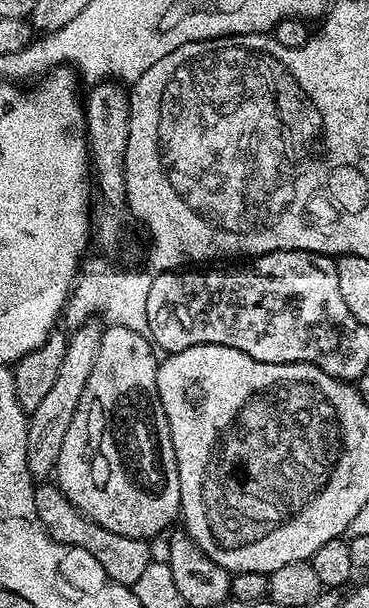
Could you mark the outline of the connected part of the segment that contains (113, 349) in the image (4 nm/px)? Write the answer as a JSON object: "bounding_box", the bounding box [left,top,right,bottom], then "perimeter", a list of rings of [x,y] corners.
{"bounding_box":[53,326,181,541],"perimeter":[[[108,326],[104,330],[101,337],[101,349],[97,349],[97,361],[93,361],[93,373],[89,373],[89,381],[85,381],[85,393],[81,393],[81,401],[77,405],[77,413],[73,413],[73,421],[69,424],[69,429],[65,432],[65,442],[61,444],[61,457],[57,457],[57,465],[55,466],[55,474],[53,476],[54,482],[65,493],[65,497],[74,505],[79,512],[87,519],[92,519],[97,525],[101,525],[101,529],[109,529],[109,533],[121,533],[121,537],[133,537],[134,539],[146,539],[148,541],[154,540],[154,535],[159,535],[171,522],[180,518],[181,512],[179,506],[181,505],[181,485],[179,484],[179,474],[177,473],[177,457],[173,449],[173,437],[169,429],[169,421],[165,417],[165,409],[159,400],[159,390],[157,389],[157,373],[159,372],[160,360],[157,356],[156,348],[153,346],[150,338],[146,334],[135,333],[132,329]]]}

